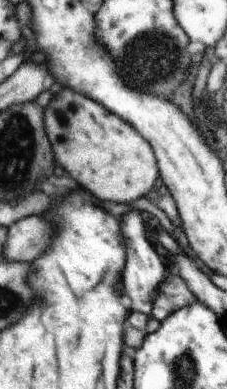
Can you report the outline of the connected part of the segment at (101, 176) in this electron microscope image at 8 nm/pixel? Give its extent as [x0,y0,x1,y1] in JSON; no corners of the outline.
[45,88,160,204]

